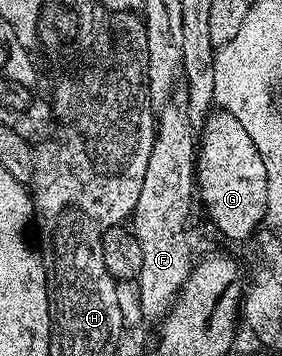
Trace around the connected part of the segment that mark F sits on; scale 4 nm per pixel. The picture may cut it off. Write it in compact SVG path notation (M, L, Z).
M179 88L171 95L170 102L158 107L149 168L145 168L141 196L137 196L135 211L129 219L129 229L137 236L137 244L141 244L141 272L137 281L141 290L141 312L147 320L162 319L171 310L191 274L193 257L191 242L187 239L187 221L191 218L191 201L194 203L197 198L197 140L191 133L187 92Z

